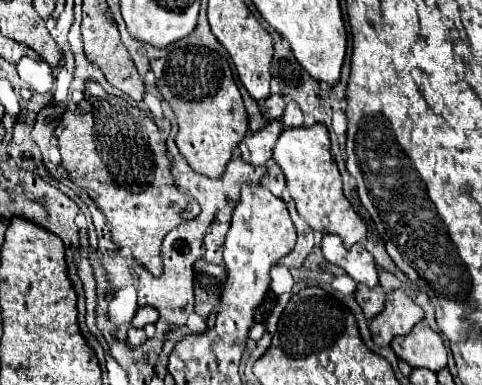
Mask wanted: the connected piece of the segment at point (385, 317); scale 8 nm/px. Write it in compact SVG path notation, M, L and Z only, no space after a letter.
M395 289L387 293L385 309L369 321L369 331L373 343L385 347L395 335L409 333L419 321L423 321L423 309L415 305L401 289Z

